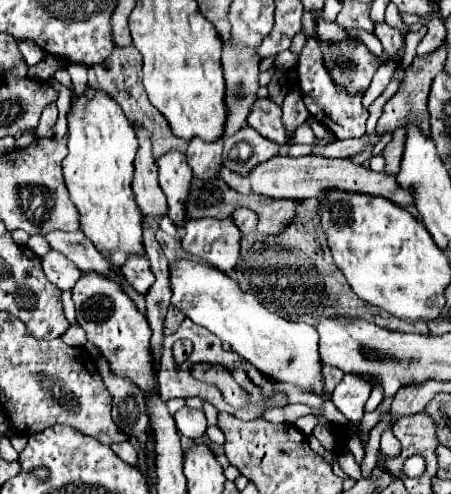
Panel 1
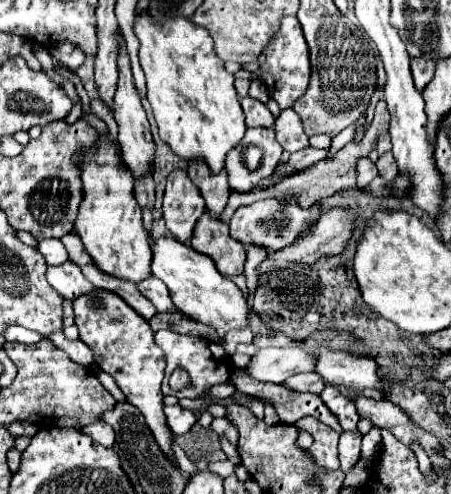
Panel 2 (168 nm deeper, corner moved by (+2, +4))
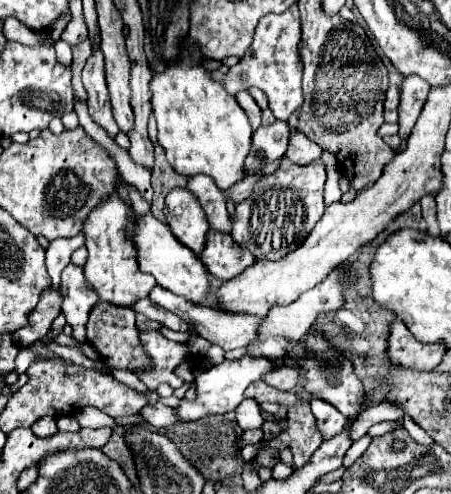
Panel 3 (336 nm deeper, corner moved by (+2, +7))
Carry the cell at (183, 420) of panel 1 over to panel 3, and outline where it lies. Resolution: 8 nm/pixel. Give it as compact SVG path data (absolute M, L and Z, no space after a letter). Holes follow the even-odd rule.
M163 402L147 404L147 406L141 410L141 414L143 414L143 418L147 420L147 424L151 424L151 426L155 426L155 428L169 428L169 426L179 424L179 416L175 416L175 408L165 406Z

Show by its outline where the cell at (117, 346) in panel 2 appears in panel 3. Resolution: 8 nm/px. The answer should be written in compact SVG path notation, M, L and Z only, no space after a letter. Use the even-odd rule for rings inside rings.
M99 302L89 312L87 342L97 350L99 358L105 360L111 368L129 370L133 374L141 374L151 368L151 358L147 358L145 346L139 336L141 336L141 332L135 324L135 312L131 308L115 308L115 304Z

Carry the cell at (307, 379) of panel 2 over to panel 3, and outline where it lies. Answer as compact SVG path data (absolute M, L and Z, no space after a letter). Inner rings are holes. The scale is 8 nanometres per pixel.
M283 364L281 370L263 376L263 380L267 384L275 386L277 390L293 390L293 386L297 386L297 382L299 382L299 372L293 370L293 368L289 368L287 364Z

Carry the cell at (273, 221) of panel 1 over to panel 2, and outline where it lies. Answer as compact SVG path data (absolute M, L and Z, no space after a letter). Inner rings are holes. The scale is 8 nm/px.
M380 100L375 108L371 127L365 131L365 137L363 137L361 143L357 143L357 145L349 143L339 155L335 155L335 159L329 159L329 161L323 159L323 161L311 165L309 169L303 169L303 171L299 171L299 173L295 173L295 175L283 179L281 183L277 183L277 185L271 187L271 189L253 189L253 191L249 191L249 193L231 193L229 203L227 203L227 207L225 207L223 215L221 215L221 219L223 219L223 221L229 221L231 215L235 213L235 209L239 209L241 205L251 205L251 203L255 203L255 201L259 201L259 199L267 199L267 197L279 197L279 199L281 199L281 197L287 197L287 195L299 195L299 203L303 203L303 205L307 207L307 203L315 203L315 201L319 201L319 199L325 199L325 197L335 195L335 193L345 191L345 189L355 189L355 177L357 177L355 165L357 165L357 159L359 159L359 157L367 157L367 155L371 153L371 149L375 147L379 135L388 132L390 118L390 113L387 110L385 102Z

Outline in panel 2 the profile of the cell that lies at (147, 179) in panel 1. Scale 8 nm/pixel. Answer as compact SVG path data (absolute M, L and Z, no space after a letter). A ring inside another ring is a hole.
M125 41L119 43L119 65L117 67L119 67L119 81L117 81L117 91L115 91L115 121L119 125L119 145L123 151L123 161L127 163L129 169L133 169L135 175L139 175L149 169L149 163L155 155L155 143L153 143L153 137L149 131L149 121L145 117L145 109L143 109L141 99L133 87Z

